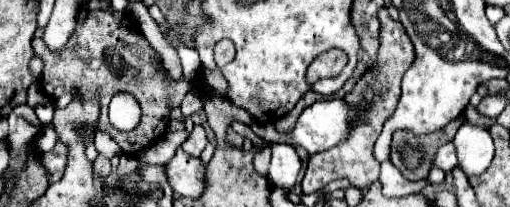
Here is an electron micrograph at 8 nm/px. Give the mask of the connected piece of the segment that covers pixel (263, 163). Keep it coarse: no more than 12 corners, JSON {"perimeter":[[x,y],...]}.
{"perimeter":[[271,148],[255,154],[255,168],[259,174],[269,172]]}

